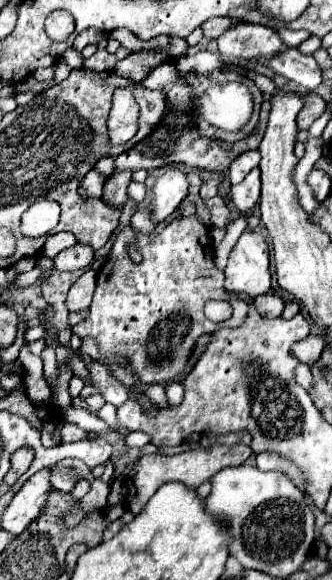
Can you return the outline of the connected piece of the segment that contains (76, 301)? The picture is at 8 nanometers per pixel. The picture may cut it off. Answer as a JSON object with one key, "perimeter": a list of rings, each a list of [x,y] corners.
{"perimeter":[[[88,269],[68,291],[68,299],[66,299],[68,311],[74,313],[74,311],[88,309],[92,295],[94,295],[94,289],[96,289],[96,271]]]}

